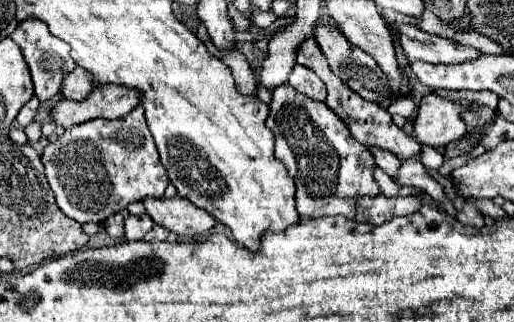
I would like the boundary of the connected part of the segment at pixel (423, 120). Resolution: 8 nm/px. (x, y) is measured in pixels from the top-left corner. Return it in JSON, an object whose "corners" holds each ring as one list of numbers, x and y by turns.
{"corners":[[426,94,420,102,420,110,414,122,416,140,428,146,446,146,468,134,468,126,462,120,462,112,474,108,474,102,460,104,438,94]]}

